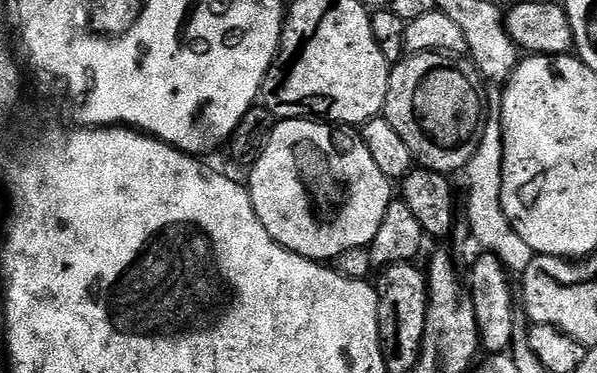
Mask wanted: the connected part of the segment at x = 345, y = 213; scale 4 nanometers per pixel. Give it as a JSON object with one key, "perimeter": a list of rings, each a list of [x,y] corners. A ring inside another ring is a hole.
{"perimeter":[[[319,119],[276,120],[267,145],[249,169],[251,202],[265,231],[269,231],[281,247],[311,261],[327,263],[341,255],[341,251],[349,251],[349,247],[370,246],[393,200],[392,182],[381,175],[381,167],[373,163],[373,155],[362,136],[355,134],[354,137],[351,133],[354,132],[332,128]]]}

